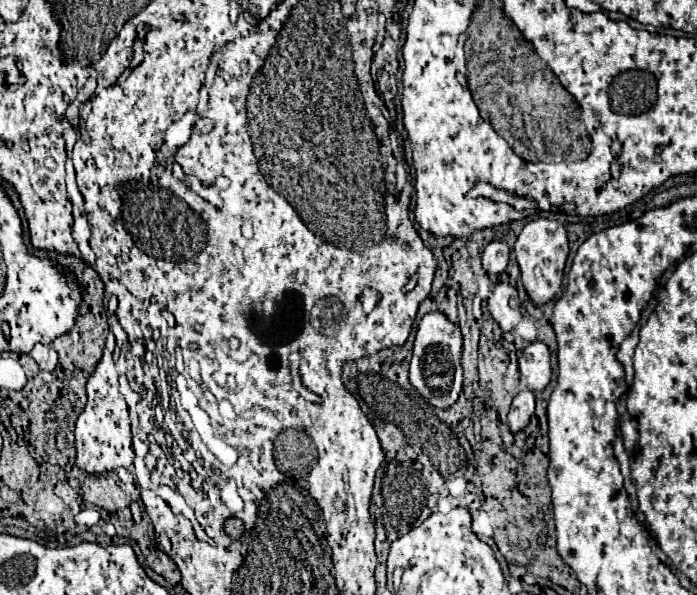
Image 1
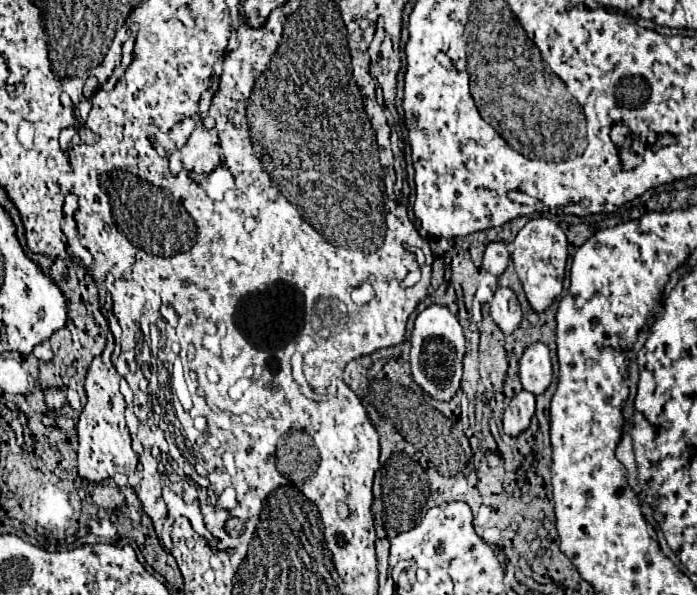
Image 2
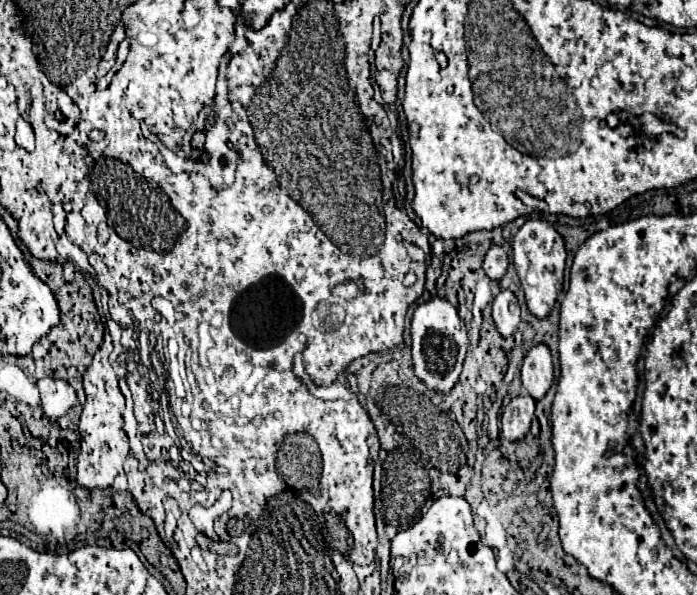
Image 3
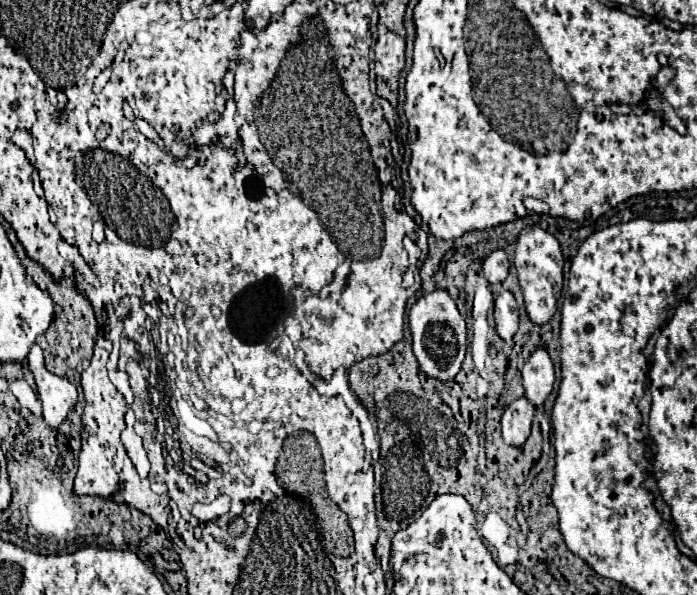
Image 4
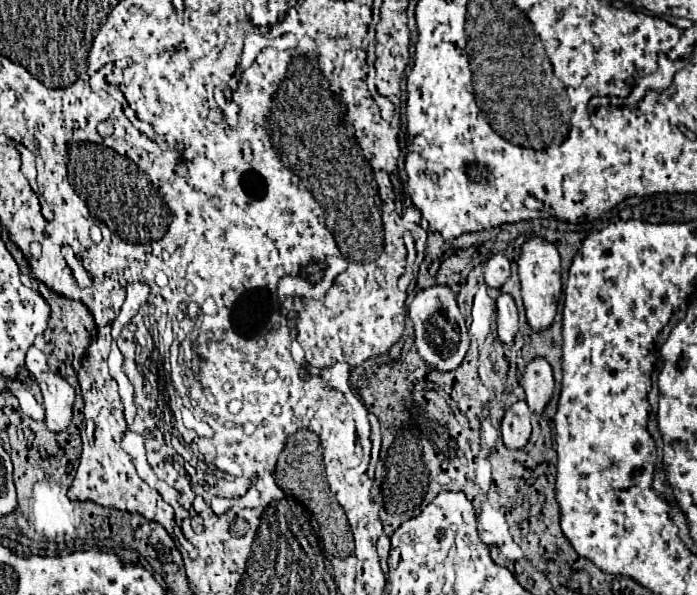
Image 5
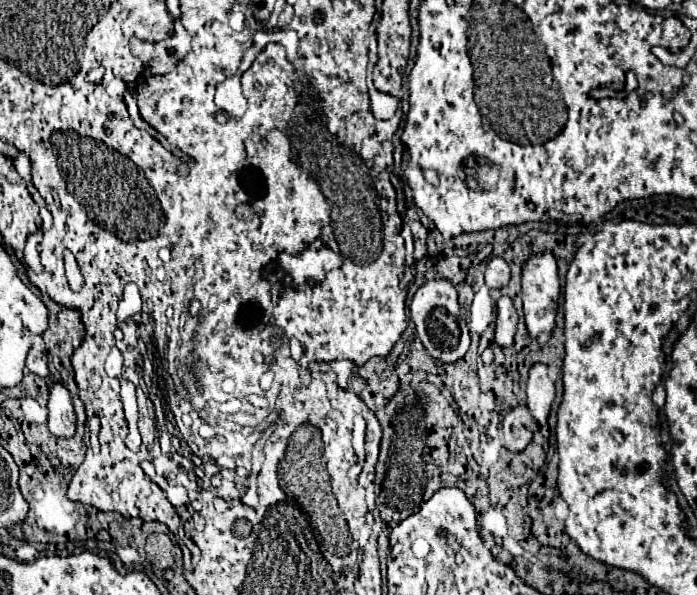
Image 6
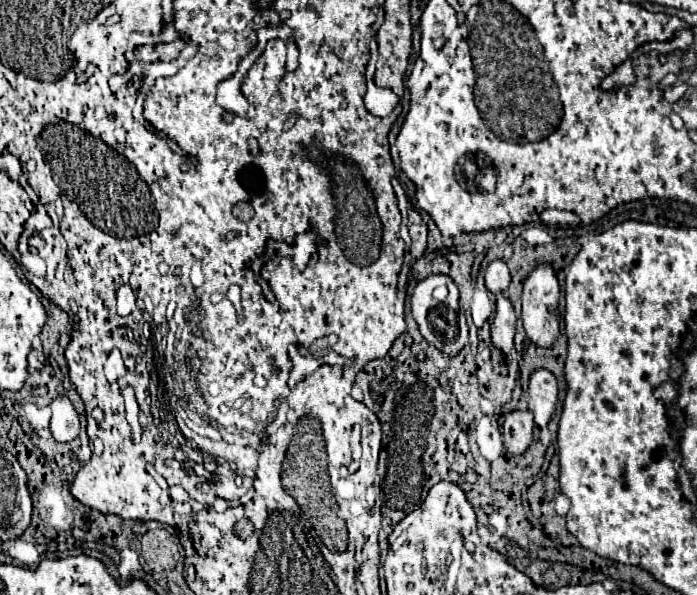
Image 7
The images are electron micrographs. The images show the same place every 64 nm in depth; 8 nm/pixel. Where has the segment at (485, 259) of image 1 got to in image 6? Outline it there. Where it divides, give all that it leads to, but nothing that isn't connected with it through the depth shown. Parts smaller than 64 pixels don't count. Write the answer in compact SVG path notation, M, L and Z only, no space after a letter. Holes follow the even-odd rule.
M496 256L488 262L486 268L486 286L488 288L504 288L510 280L510 266L504 258Z

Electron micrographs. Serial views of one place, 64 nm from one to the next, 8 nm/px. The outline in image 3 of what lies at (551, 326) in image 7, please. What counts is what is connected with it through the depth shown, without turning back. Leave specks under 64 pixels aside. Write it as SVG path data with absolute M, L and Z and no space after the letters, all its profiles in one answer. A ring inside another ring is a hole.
M528 220L512 240L512 262L516 266L528 310L538 318L548 316L550 308L556 304L558 294L562 292L564 264L566 264L564 238L558 234L558 230L550 222Z

